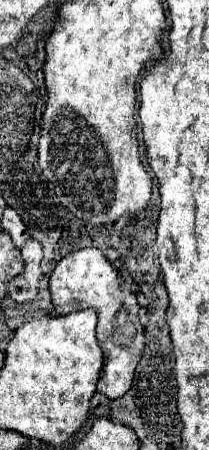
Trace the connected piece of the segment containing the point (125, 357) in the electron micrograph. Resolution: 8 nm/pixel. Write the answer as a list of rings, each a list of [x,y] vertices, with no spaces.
[[[88,247],[74,251],[60,259],[50,275],[52,303],[58,315],[68,315],[80,309],[96,309],[98,315],[96,337],[104,353],[104,367],[98,381],[98,393],[108,399],[118,399],[132,387],[134,369],[142,357],[144,349],[144,327],[138,319],[136,295],[122,291],[124,277],[112,267],[100,249]]]

